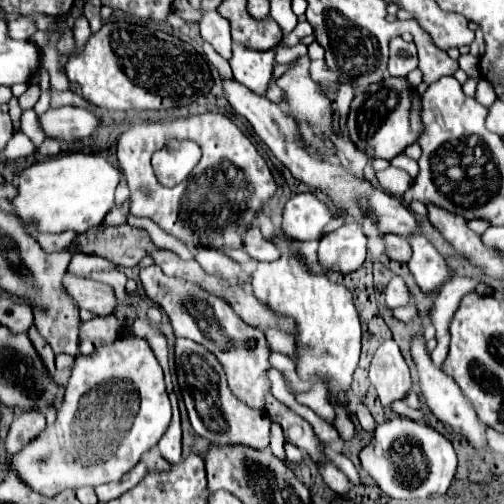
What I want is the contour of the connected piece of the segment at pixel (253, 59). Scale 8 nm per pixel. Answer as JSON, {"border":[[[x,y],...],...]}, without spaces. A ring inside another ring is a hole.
{"border":[[[233,42],[233,54],[229,64],[235,80],[245,84],[249,90],[255,90],[257,94],[265,94],[275,64],[273,56],[275,56],[273,50],[259,52],[243,46],[241,42]]]}

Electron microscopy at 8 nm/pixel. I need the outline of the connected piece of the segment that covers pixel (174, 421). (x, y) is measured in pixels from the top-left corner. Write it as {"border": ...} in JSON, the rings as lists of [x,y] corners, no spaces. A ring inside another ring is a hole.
{"border":[[[171,392],[169,399],[172,407],[171,424],[169,424],[167,432],[163,434],[163,438],[159,440],[157,448],[159,448],[161,456],[173,464],[173,462],[179,462],[179,458],[181,458],[181,422],[179,422],[178,396]]]}

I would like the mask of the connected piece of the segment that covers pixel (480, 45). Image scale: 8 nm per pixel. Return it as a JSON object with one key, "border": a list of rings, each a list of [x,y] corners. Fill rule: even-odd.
{"border":[[[480,26],[477,27],[477,30],[475,32],[475,40],[470,45],[470,53],[480,58],[485,52],[485,42],[483,38],[483,33],[481,31]]]}

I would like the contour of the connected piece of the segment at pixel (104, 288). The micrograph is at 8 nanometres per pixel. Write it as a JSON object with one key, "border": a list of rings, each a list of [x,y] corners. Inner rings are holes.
{"border":[[[65,274],[63,290],[75,300],[81,312],[81,320],[91,320],[97,316],[109,316],[115,312],[117,300],[109,284],[97,282],[89,276]]]}

